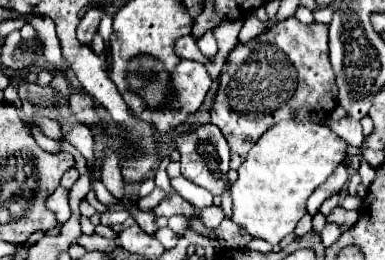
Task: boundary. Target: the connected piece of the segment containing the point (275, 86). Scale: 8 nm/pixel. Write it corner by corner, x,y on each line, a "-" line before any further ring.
290,16
248,44
238,44
224,62
218,78
218,92
210,110
210,122
216,124
230,144
230,168
238,168
254,142
280,120
312,118
314,122
326,118
336,108
336,82
328,60
328,24
302,24
296,16

